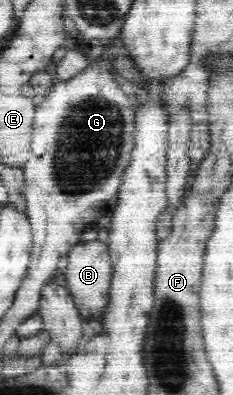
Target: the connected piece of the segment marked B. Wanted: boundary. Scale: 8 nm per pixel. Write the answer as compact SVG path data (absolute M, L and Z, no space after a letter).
M99 238L93 241L78 241L66 255L68 265L64 274L67 287L84 319L88 315L93 315L95 319L100 320L100 313L106 305L112 275L112 264L108 248L107 242Z

